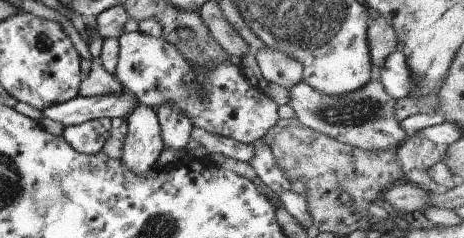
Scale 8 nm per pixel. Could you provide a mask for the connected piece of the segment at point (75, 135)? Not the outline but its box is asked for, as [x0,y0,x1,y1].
[61,118,110,154]

